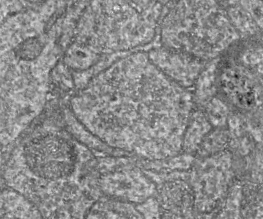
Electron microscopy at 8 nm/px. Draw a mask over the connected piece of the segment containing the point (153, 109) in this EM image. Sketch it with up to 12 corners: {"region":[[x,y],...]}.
{"region":[[137,52],[70,97],[84,127],[149,160],[182,152],[192,88]]}

